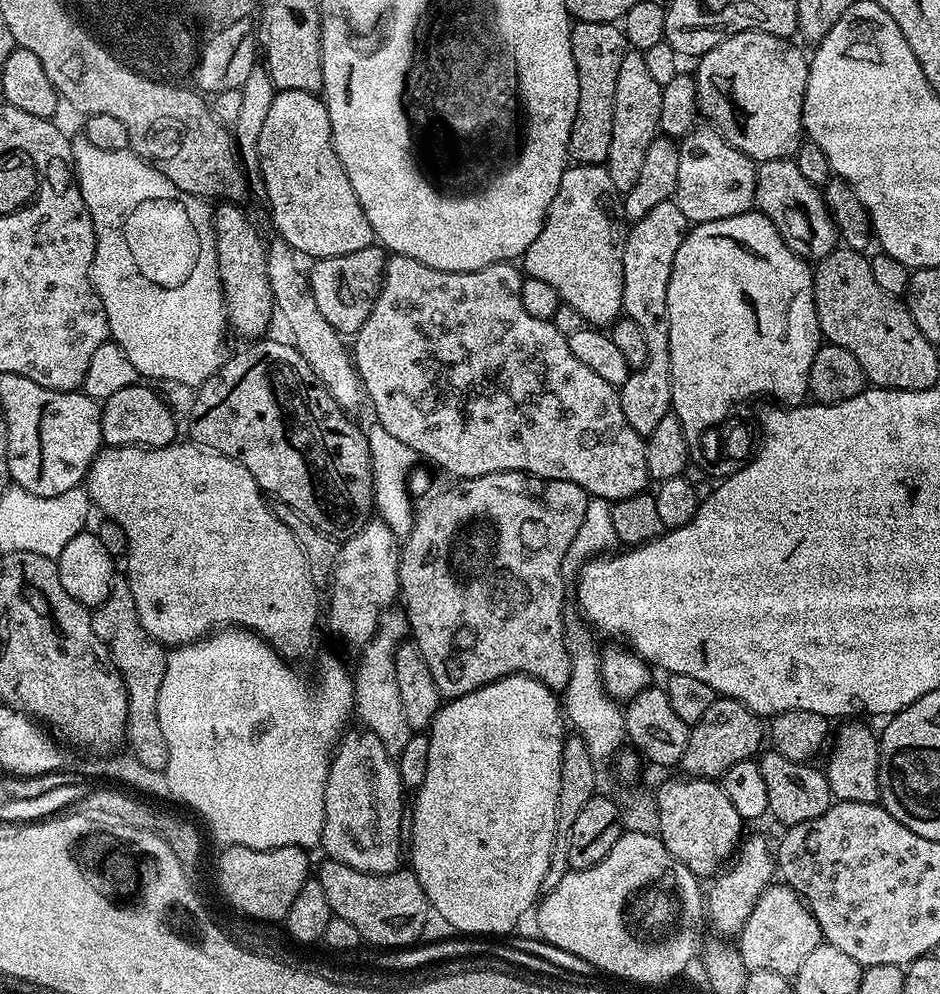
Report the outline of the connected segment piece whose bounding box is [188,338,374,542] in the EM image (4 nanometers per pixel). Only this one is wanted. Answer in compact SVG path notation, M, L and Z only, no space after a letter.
M260 338L249 348L241 350L237 356L229 355L224 363L205 384L199 385L195 389L196 401L192 404L192 421L188 424L188 432L191 443L199 444L202 448L207 448L209 452L220 452L226 458L236 460L250 474L254 474L254 482L258 482L261 492L267 494L273 501L290 506L302 514L302 518L309 520L315 528L322 530L325 534L332 537L337 542L345 542L352 536L358 534L367 526L369 520L374 516L374 497L372 495L372 459L370 449L368 449L368 437L362 431L359 432L346 415L346 412L336 404L331 394L327 392L320 380L315 376L314 370L307 364L306 358L299 353L291 343L283 344L280 340L268 340Z

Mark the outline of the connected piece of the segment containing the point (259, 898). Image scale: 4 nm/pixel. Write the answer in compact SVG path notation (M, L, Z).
M229 844L223 851L216 864L216 876L225 898L252 920L283 922L294 898L298 898L298 890L310 879L309 853L298 846L254 850L237 844Z

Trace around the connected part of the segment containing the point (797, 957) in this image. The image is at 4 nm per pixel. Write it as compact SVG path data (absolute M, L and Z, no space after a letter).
M776 882L765 888L752 905L738 937L738 951L740 961L751 971L774 970L774 974L792 978L798 966L806 962L810 950L814 950L820 943L820 927L808 905L791 888Z

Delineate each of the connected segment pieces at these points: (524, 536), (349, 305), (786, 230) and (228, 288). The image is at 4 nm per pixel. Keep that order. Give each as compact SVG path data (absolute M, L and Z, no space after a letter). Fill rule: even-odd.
M495 472L485 476L460 478L449 488L436 488L433 492L424 492L414 500L414 519L410 534L399 549L399 595L404 598L402 611L408 615L410 636L422 650L422 658L426 658L426 666L430 666L430 674L434 674L434 682L438 686L441 697L455 698L465 696L482 686L507 676L523 674L533 676L548 688L562 690L570 682L570 654L564 641L564 555L570 550L570 542L574 534L578 534L578 526L582 526L582 514L586 514L586 506L590 497L587 492L569 480L543 480L541 476L530 476L526 472Z
M373 246L366 250L354 250L354 254L342 254L341 256L325 256L317 259L316 264L310 270L311 290L318 309L323 318L341 334L354 334L370 318L370 310L380 293L380 283L384 281L384 265L386 263L386 252L383 247Z
M795 159L765 160L756 169L755 207L782 234L786 246L802 259L815 262L826 258L838 246L836 224L824 201L824 193L817 185L806 182L799 172Z
M220 202L214 208L212 228L216 231L216 257L220 271L220 287L224 289L224 306L228 313L231 331L248 338L265 335L268 323L274 316L274 303L267 274L266 240L248 221L246 213L236 202Z

